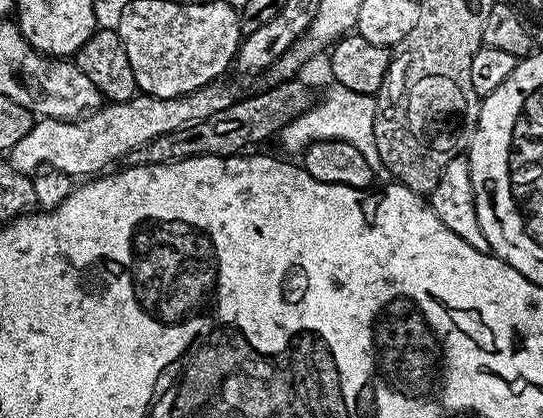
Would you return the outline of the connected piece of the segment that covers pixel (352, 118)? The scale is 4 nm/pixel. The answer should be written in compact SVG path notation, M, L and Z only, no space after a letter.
M336 82L330 86L323 99L316 98L308 111L284 125L277 135L277 141L291 157L298 156L317 141L345 141L353 145L353 149L361 149L361 157L369 161L376 180L390 180L389 169L385 169L381 157L375 152L375 95L353 93L353 89L345 89L345 85Z

